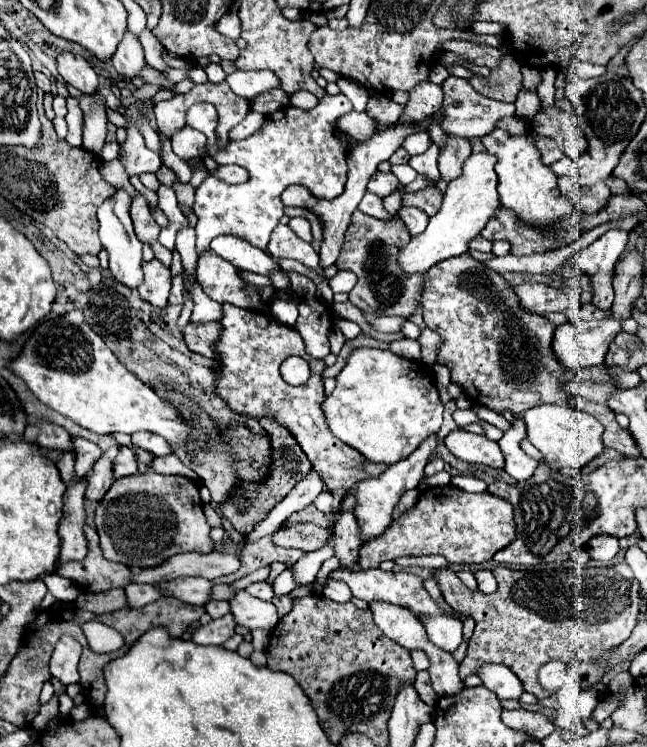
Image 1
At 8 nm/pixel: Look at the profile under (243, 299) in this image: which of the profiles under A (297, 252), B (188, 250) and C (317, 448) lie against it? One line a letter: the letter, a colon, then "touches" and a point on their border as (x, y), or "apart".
A: apart
B: touches (196, 265)
C: touches (240, 306)

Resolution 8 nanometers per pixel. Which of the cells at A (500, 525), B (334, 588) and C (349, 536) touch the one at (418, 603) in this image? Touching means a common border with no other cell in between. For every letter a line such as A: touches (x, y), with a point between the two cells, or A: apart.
A: touches (366, 569)
B: touches (344, 583)
C: touches (346, 568)

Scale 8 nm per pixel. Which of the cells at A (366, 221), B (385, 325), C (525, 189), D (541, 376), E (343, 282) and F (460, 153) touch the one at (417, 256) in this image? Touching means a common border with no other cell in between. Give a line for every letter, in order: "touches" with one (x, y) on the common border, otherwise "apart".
A: touches (399, 265)
B: apart
C: touches (496, 174)
D: touches (444, 260)
E: apart
F: touches (461, 169)

